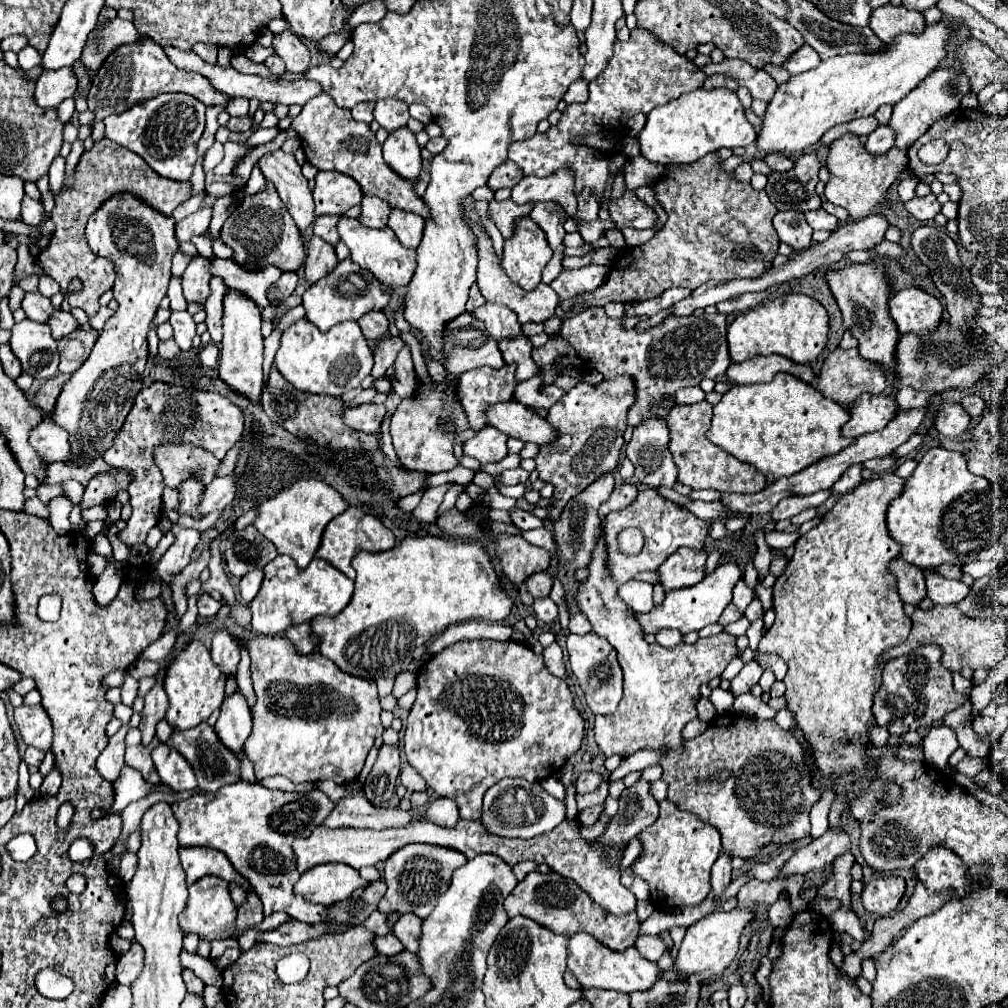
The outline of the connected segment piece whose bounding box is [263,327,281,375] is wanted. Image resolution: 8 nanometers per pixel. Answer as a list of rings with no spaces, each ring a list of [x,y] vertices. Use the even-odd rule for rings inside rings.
[[[273,327],[273,333],[265,339],[265,363],[263,363],[265,375],[267,375],[267,371],[269,371],[271,363],[273,363],[273,357],[277,353],[277,349],[279,349],[279,339],[281,339],[281,331],[277,327]]]

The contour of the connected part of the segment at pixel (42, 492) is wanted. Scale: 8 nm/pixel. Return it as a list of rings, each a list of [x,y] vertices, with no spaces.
[[[57,483],[57,485],[39,485],[39,487],[37,487],[37,497],[39,497],[43,503],[49,503],[51,499],[55,499],[55,497],[59,497],[59,495],[65,495],[61,483]]]

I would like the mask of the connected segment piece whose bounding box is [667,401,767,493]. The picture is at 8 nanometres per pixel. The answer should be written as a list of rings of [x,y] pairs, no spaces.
[[[707,401],[695,405],[675,405],[667,417],[669,427],[669,451],[673,455],[673,463],[677,465],[677,481],[689,485],[691,489],[715,489],[719,493],[758,493],[766,486],[766,478],[757,467],[743,463],[713,445],[705,431],[711,425],[713,405]]]

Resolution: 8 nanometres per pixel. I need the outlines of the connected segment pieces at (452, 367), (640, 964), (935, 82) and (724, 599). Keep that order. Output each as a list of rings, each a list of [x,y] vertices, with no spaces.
[[[469,313],[449,321],[443,339],[443,351],[447,355],[445,369],[449,373],[465,373],[483,365],[493,369],[505,365],[495,339],[483,329],[483,323],[477,323]]]
[[[577,933],[575,937],[569,937],[567,969],[579,979],[583,989],[595,987],[595,989],[613,989],[613,991],[625,991],[625,993],[649,991],[657,983],[659,975],[663,973],[663,969],[659,969],[657,963],[641,957],[635,947],[629,947],[623,953],[609,951],[605,945],[597,943],[591,935],[585,935],[585,933]]]
[[[941,67],[941,69],[933,71],[933,75],[929,75],[929,79],[925,79],[925,83],[921,83],[913,91],[909,91],[899,103],[893,105],[893,117],[891,117],[889,125],[897,131],[895,147],[909,149],[913,145],[913,141],[917,141],[937,119],[941,119],[941,115],[949,115],[955,109],[959,109],[963,95],[967,95],[969,91],[971,91],[971,83],[965,73],[961,73],[953,67]]]
[[[723,563],[711,575],[707,575],[701,583],[687,587],[687,589],[669,591],[661,607],[655,607],[649,615],[635,615],[635,619],[641,623],[645,633],[657,633],[659,629],[675,629],[679,633],[699,631],[705,625],[719,621],[723,609],[731,603],[733,587],[737,585],[739,579],[743,579],[741,569],[735,563]]]

